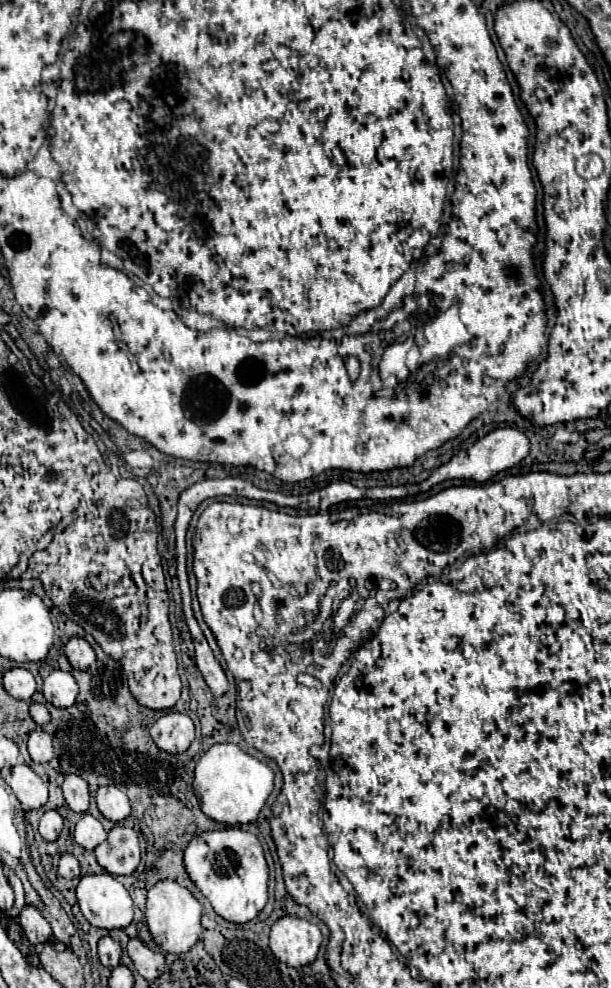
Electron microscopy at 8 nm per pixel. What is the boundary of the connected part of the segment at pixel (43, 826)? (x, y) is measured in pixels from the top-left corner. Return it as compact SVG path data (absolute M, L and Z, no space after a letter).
M47 810L43 816L41 816L41 822L39 822L39 834L45 838L45 840L57 840L59 832L63 828L63 818L57 810Z

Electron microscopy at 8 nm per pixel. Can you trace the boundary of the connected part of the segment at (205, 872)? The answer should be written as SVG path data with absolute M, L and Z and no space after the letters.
M225 828L197 834L185 848L185 868L201 894L211 902L213 910L227 922L249 922L267 904L267 862L261 842L251 832Z

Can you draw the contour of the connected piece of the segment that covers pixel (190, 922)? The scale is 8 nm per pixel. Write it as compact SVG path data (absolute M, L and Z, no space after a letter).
M161 880L155 886L149 888L147 892L147 926L153 936L153 940L165 950L165 952L187 952L201 934L201 914L203 914L203 904L177 880Z

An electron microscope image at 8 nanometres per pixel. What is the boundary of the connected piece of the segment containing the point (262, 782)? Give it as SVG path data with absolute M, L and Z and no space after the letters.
M213 744L197 762L193 788L207 818L235 826L255 822L273 792L273 770L259 758L243 752L237 744Z

